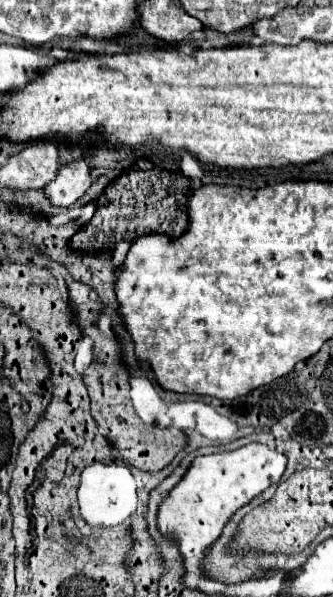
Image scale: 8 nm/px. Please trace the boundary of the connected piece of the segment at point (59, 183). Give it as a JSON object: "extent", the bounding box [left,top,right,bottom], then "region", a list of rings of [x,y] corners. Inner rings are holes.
{"extent":[43,160,93,208],"region":[[[79,160],[73,164],[61,166],[57,172],[57,178],[43,188],[51,206],[59,206],[59,208],[71,206],[83,196],[85,190],[93,182],[89,178],[89,168],[91,166],[87,160]]]}

